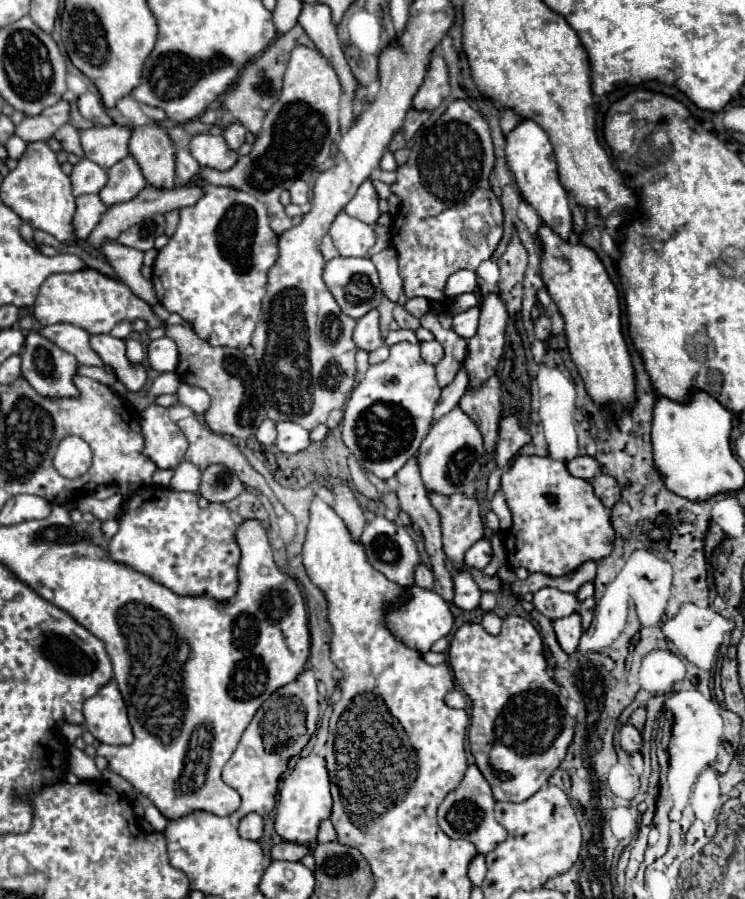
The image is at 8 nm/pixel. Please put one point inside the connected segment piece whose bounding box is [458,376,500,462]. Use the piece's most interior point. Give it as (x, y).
(483, 405)

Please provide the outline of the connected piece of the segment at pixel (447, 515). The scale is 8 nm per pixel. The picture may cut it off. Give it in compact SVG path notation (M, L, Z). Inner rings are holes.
M428 492L432 506L438 510L442 520L442 542L444 552L454 560L456 570L464 570L464 554L472 544L484 538L484 524L480 518L480 506L474 498L464 494L438 496Z

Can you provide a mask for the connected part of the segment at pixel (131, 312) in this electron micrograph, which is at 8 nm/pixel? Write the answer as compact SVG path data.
M78 270L72 274L52 274L40 286L34 316L40 326L52 326L56 322L68 322L74 326L84 328L88 334L110 334L110 330L122 320L136 320L142 318L148 322L150 328L160 326L160 320L152 314L150 306L132 294L132 290L116 282L96 270Z

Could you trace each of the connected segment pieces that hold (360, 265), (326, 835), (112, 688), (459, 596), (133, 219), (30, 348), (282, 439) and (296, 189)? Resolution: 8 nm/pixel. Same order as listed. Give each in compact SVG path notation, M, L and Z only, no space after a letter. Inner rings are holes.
M332 258L324 266L324 282L332 292L334 300L340 304L342 312L352 318L362 318L368 310L376 308L382 300L382 290L378 282L378 272L370 258Z
M324 820L320 822L320 830L318 830L318 836L316 836L316 842L318 844L326 844L326 842L332 842L336 840L336 832L334 832L334 826L330 820Z
M114 680L84 702L84 718L86 730L102 744L128 746L134 740L126 704Z
M468 572L458 574L454 578L454 588L456 588L454 604L458 608L462 608L462 610L474 610L474 608L478 608L482 592L478 590L478 586L474 584L474 580L472 580L472 576Z
M188 184L184 188L172 188L172 190L156 190L152 186L146 186L136 198L132 198L132 202L124 202L124 204L114 204L104 212L104 218L100 218L96 230L92 230L92 234L88 236L88 246L94 250L100 250L100 246L104 246L104 242L112 242L112 238L118 238L124 230L128 230L130 226L142 222L148 216L154 214L166 214L174 208L184 208L184 206L192 206L198 198L202 196L202 190L194 184Z
M30 330L26 334L26 344L20 352L22 356L22 376L30 382L30 386L48 398L56 398L56 396L76 396L76 388L72 384L72 376L76 374L76 358L72 358L72 354L60 350L54 342L48 342L48 338L44 338L38 330Z
M278 422L276 424L276 430L278 430L276 446L282 452L296 454L296 452L302 452L302 450L306 450L306 448L312 446L310 430L304 430L296 422Z
M296 180L296 182L292 184L292 188L290 188L292 204L298 204L298 206L306 204L306 202L308 202L308 194L310 194L310 188L308 188L308 184L306 184L304 180Z

